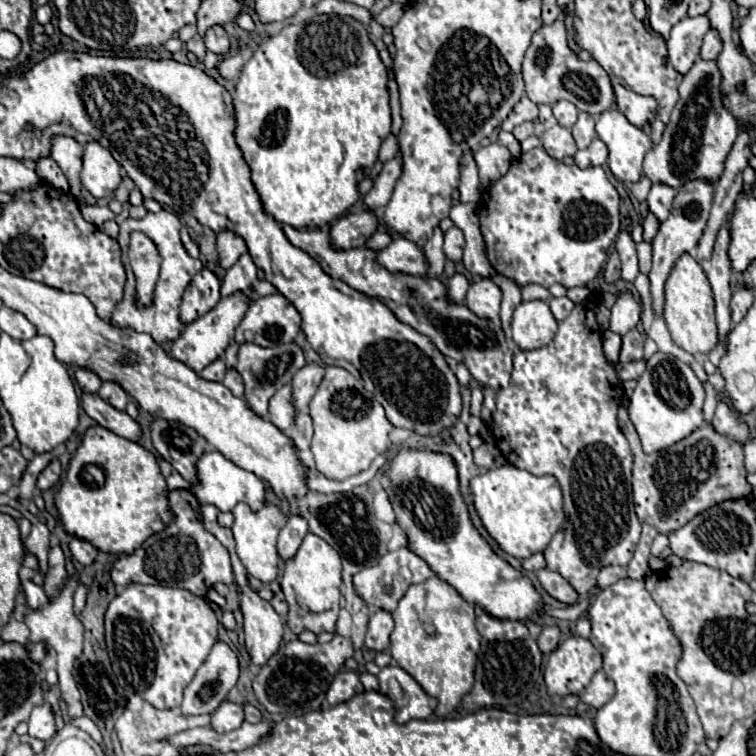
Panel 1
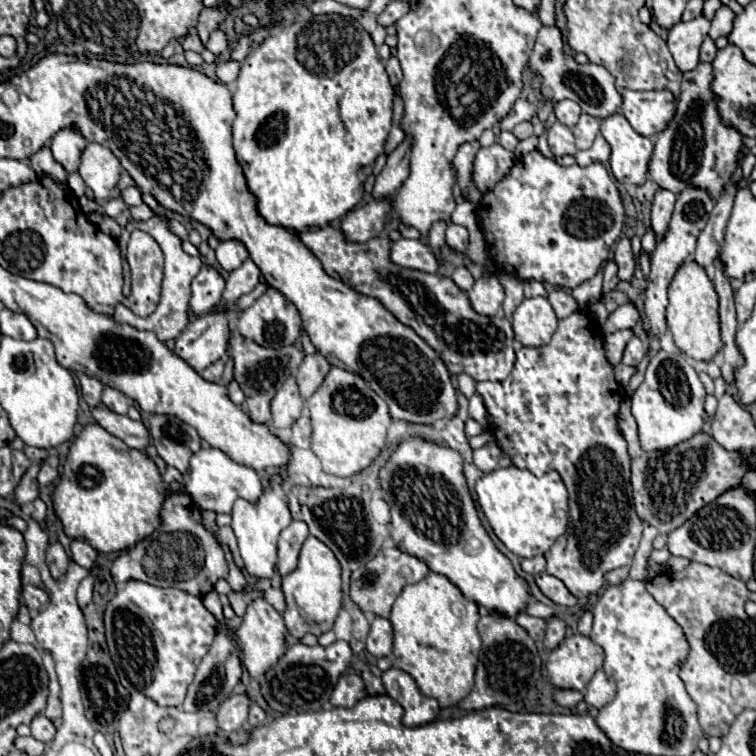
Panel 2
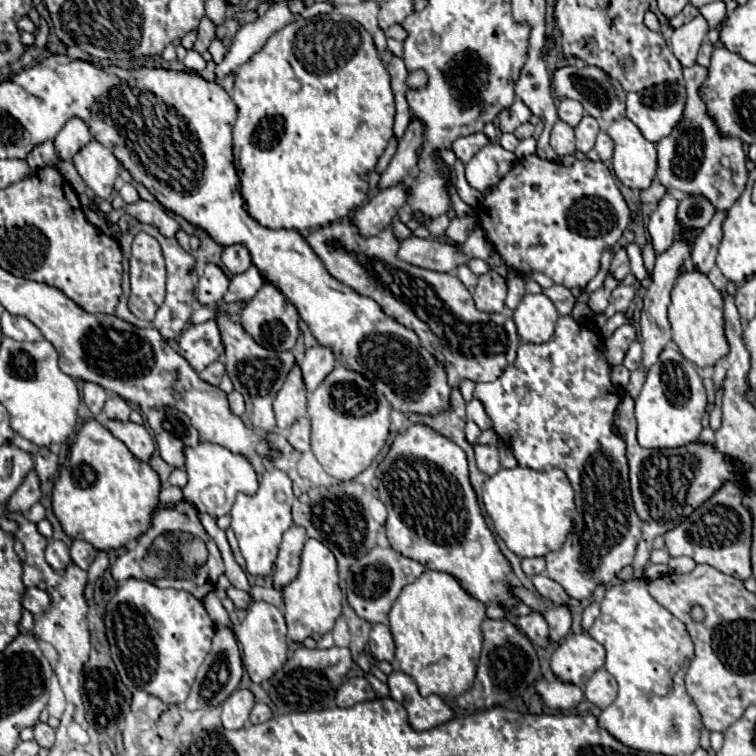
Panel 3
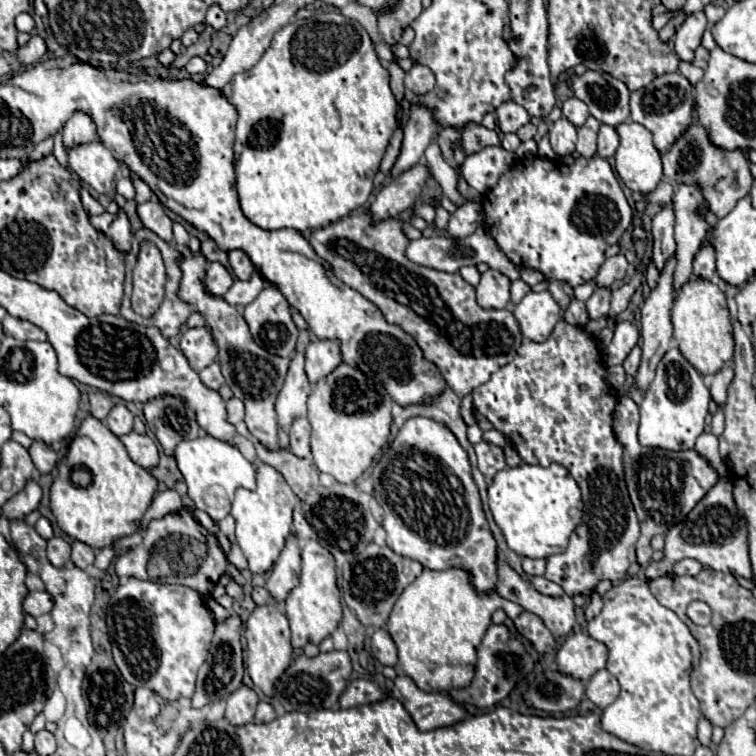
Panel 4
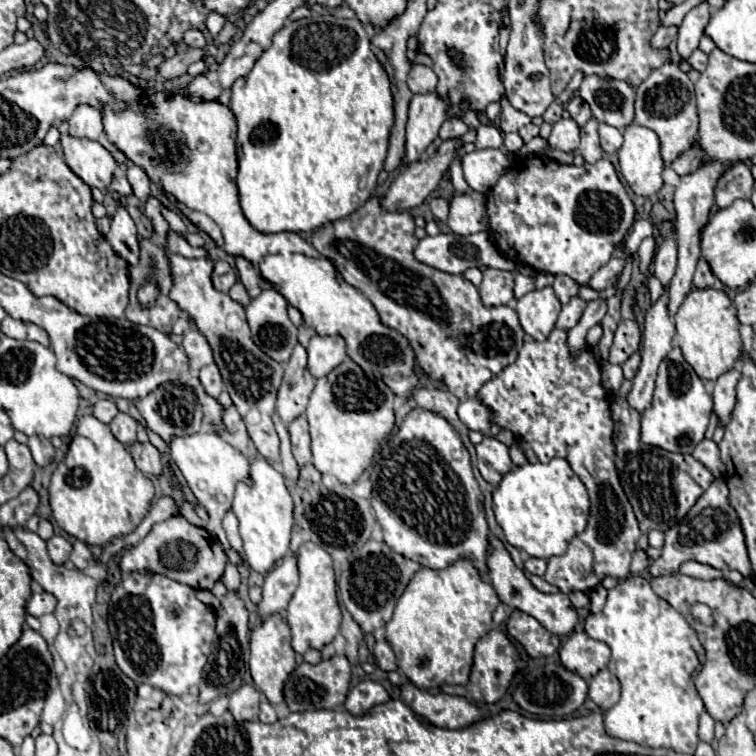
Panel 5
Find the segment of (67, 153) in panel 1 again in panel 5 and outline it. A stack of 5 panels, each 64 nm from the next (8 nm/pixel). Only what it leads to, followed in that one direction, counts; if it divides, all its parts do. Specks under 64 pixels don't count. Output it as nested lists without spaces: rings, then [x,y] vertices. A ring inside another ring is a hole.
[[[82,104],[74,110],[74,114],[68,120],[70,132],[76,136],[84,136],[90,140],[98,140],[104,134],[102,124],[102,110],[90,104]]]

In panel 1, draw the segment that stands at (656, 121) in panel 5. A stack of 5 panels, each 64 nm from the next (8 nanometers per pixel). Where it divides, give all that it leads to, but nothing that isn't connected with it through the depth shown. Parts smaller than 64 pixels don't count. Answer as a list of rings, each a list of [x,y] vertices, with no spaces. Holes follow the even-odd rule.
[[[614,86],[614,94],[618,110],[628,118],[630,124],[640,130],[646,130],[654,122],[658,114],[658,100],[654,96],[636,94],[624,86]]]

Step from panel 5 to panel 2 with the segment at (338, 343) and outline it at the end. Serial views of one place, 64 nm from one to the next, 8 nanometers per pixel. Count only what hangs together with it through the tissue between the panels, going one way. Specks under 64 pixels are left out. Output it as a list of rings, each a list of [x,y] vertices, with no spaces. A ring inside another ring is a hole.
[[[320,352],[304,356],[304,360],[302,360],[302,364],[296,372],[296,380],[298,380],[298,386],[300,386],[302,398],[310,398],[318,390],[320,382],[324,382],[330,368],[332,368],[332,364]]]

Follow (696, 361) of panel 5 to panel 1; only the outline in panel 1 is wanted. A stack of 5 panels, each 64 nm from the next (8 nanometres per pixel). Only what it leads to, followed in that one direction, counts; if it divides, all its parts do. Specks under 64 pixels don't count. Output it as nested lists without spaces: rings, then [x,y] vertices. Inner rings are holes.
[[[684,254],[672,268],[670,278],[666,280],[666,306],[664,306],[664,320],[672,334],[672,340],[684,348],[688,354],[708,354],[718,344],[718,328],[714,316],[714,296],[710,282],[702,270],[702,266],[690,256]]]

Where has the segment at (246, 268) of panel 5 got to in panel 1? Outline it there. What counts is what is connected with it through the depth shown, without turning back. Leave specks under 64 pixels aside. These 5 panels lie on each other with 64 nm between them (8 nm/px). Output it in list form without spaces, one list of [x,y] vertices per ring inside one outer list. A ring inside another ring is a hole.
[[[224,230],[218,234],[216,240],[216,250],[218,250],[218,258],[220,258],[220,266],[222,268],[230,268],[238,262],[238,258],[242,254],[246,254],[246,244],[240,236]]]

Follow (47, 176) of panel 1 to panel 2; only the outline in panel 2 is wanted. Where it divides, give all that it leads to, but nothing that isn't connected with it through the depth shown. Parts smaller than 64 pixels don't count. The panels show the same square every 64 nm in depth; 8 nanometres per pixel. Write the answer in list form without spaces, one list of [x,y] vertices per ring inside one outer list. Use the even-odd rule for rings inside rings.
[[[42,148],[36,154],[32,154],[30,156],[30,166],[36,170],[36,174],[52,174],[52,178],[56,178],[56,182],[66,184],[66,174],[68,172],[56,162],[50,148]]]

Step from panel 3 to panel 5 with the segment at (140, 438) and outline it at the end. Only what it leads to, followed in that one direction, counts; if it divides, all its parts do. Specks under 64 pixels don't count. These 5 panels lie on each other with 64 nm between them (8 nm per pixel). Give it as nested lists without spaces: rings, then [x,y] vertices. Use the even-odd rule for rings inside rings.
[[[134,444],[130,448],[132,452],[132,458],[136,462],[136,466],[146,472],[146,474],[152,474],[152,476],[160,476],[162,474],[162,464],[160,464],[160,452],[150,444]]]

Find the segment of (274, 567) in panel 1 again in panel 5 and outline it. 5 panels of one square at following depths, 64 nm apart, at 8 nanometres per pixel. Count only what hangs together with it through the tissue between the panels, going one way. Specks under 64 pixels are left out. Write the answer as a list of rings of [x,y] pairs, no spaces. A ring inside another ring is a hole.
[[[256,456],[250,460],[250,480],[252,484],[238,482],[232,502],[232,510],[240,520],[240,536],[244,542],[244,552],[252,570],[266,574],[274,568],[278,560],[288,554],[292,518],[292,498],[284,484],[284,476],[270,466],[264,458]]]

